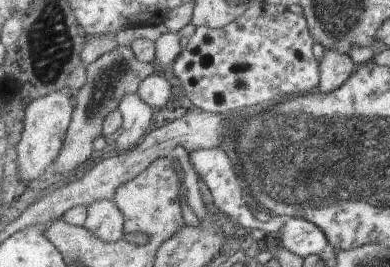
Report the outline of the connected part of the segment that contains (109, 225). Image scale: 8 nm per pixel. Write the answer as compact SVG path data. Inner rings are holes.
M101 198L87 206L85 225L106 242L118 242L124 237L126 217L113 198Z

